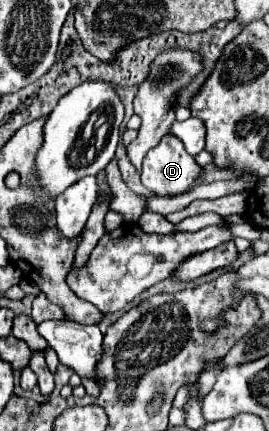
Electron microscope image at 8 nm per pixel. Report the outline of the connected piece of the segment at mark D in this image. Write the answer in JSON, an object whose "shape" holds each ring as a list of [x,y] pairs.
{"shape":[[[169,134],[163,136],[143,160],[143,184],[159,196],[179,196],[187,192],[199,172],[201,168],[195,158]]]}

